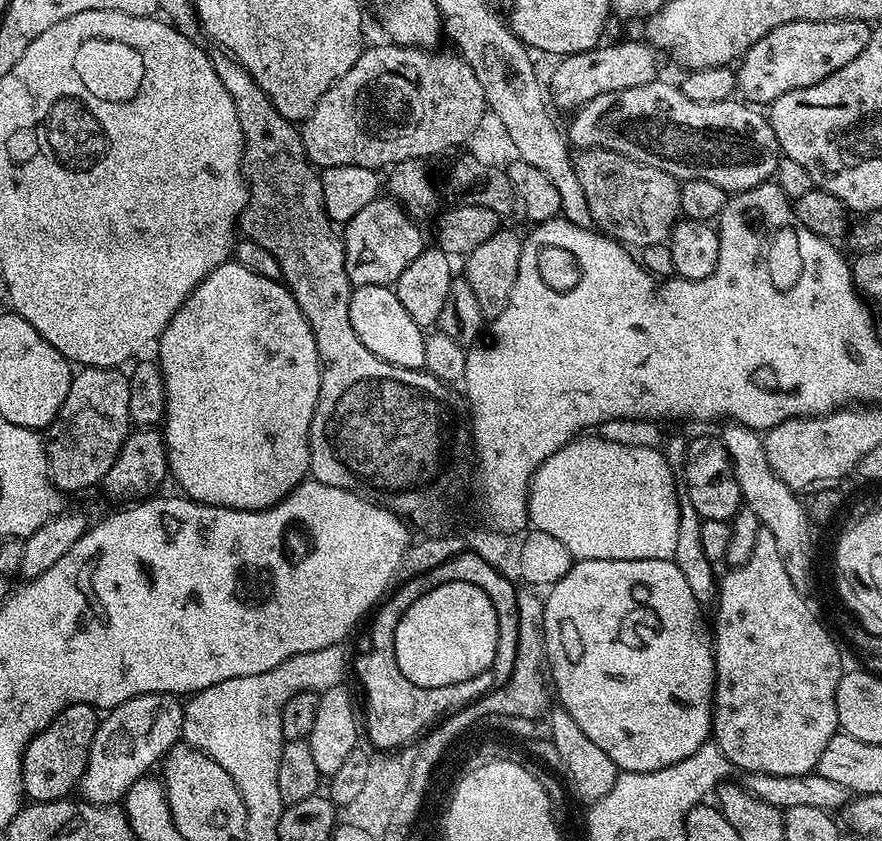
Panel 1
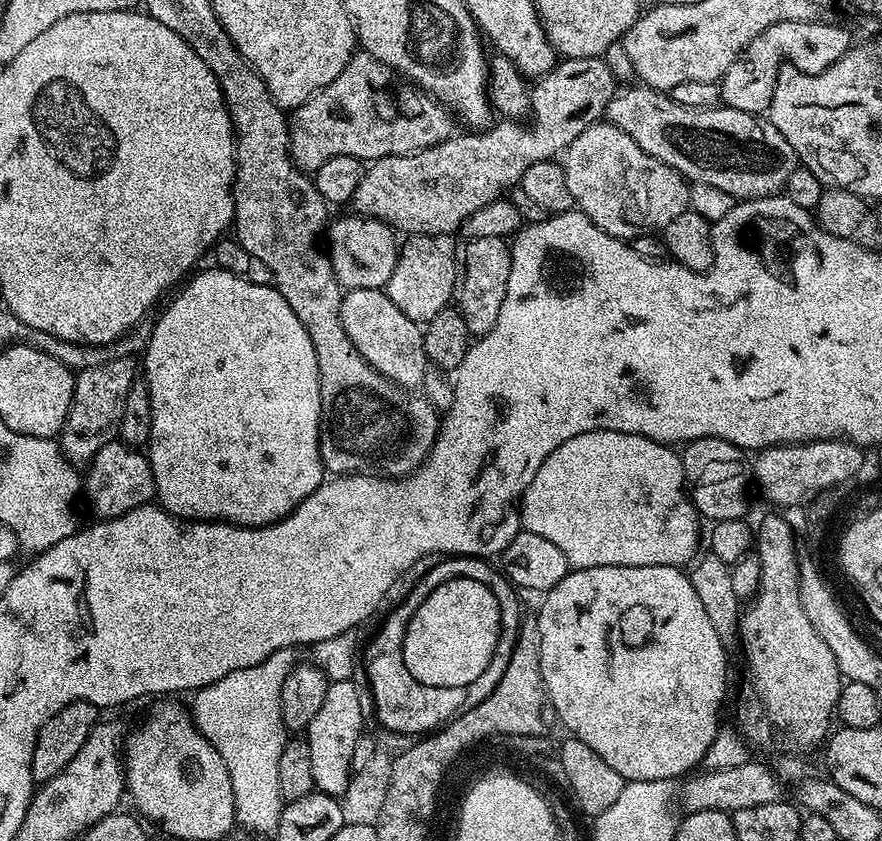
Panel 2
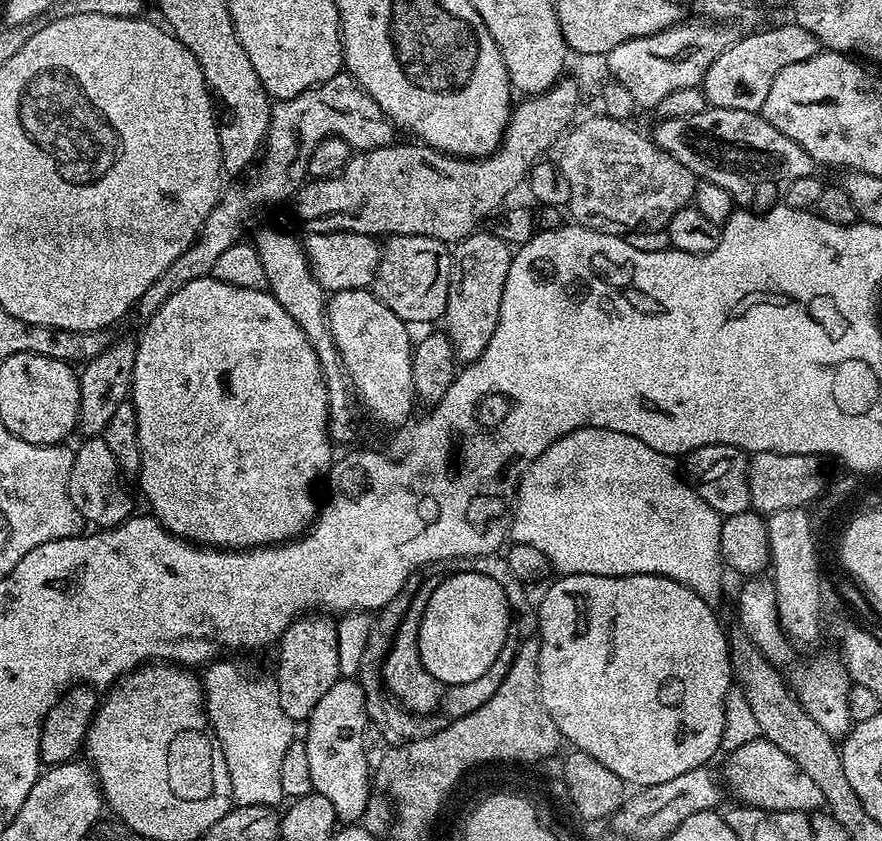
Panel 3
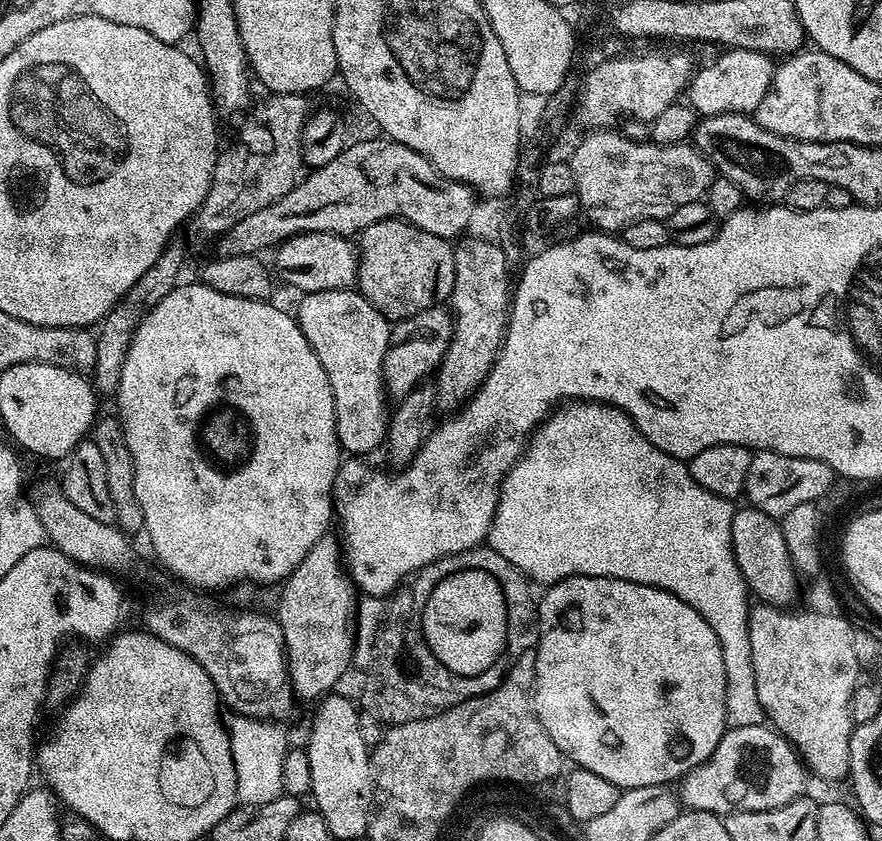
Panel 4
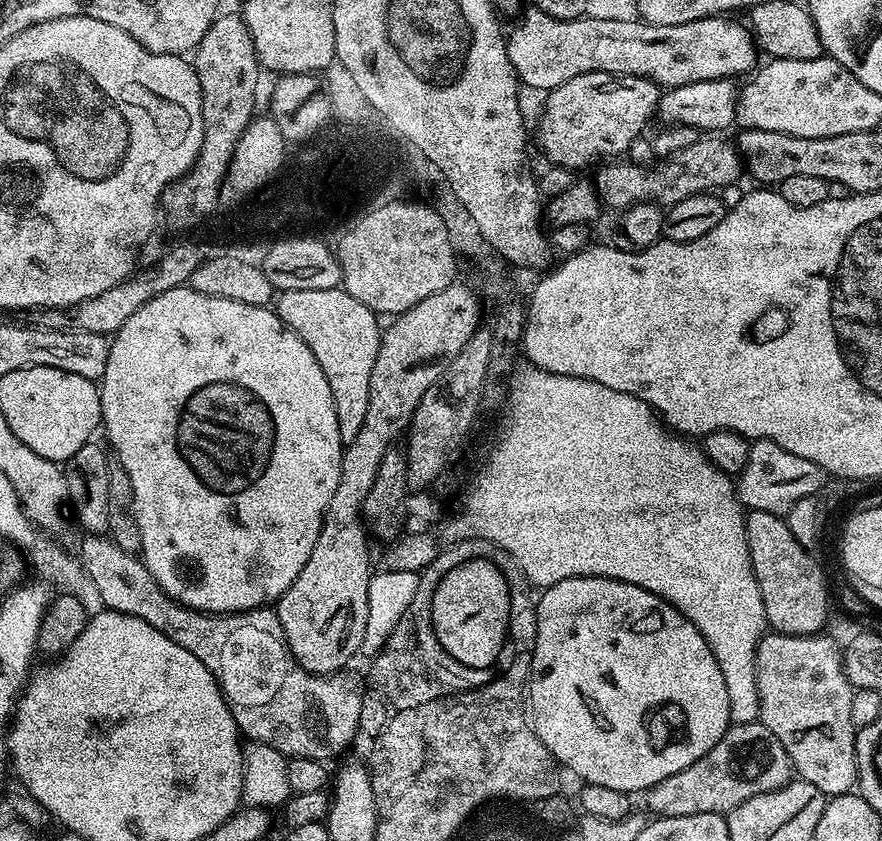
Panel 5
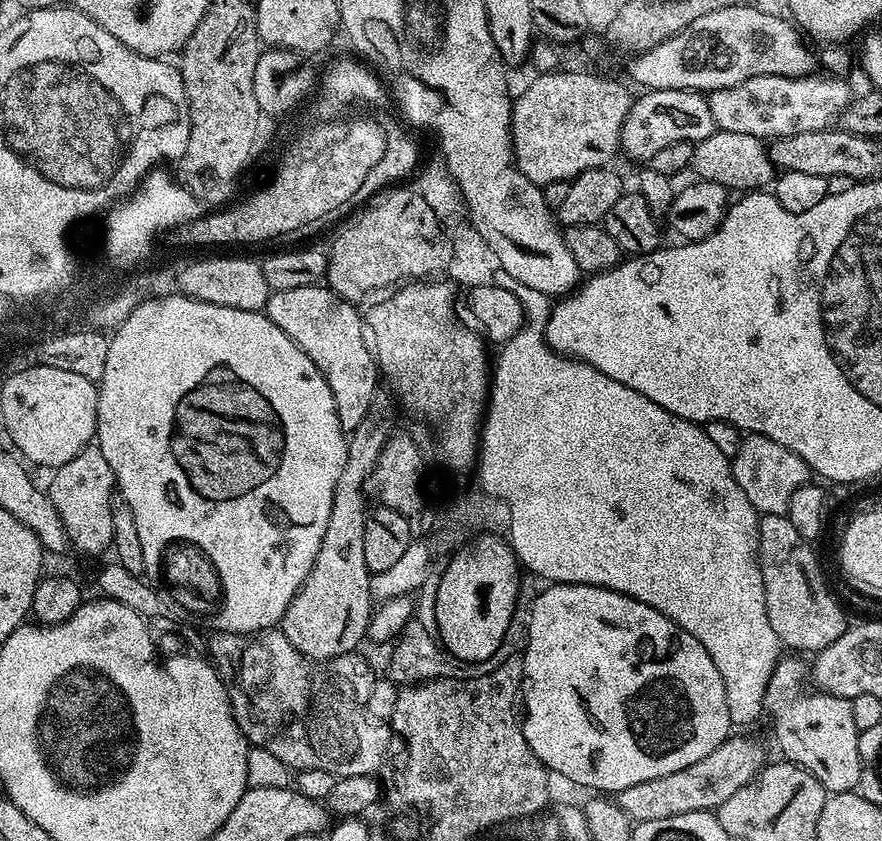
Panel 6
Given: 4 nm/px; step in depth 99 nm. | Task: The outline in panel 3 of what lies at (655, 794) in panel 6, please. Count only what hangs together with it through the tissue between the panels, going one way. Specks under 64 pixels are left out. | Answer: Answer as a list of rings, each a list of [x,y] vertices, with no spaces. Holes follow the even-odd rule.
[[[763,738],[754,742],[746,742],[746,746],[738,746],[738,750],[727,753],[726,759],[728,761],[724,764],[722,780],[727,791],[729,788],[740,799],[737,801],[741,805],[750,808],[778,810],[779,812],[807,812],[809,814],[815,814],[825,807],[826,803],[822,790],[818,790],[817,784],[809,778],[806,770],[802,770],[802,766],[798,766],[798,762],[794,762],[794,758],[790,758],[790,754],[778,750],[778,746],[774,746],[774,742]]]

